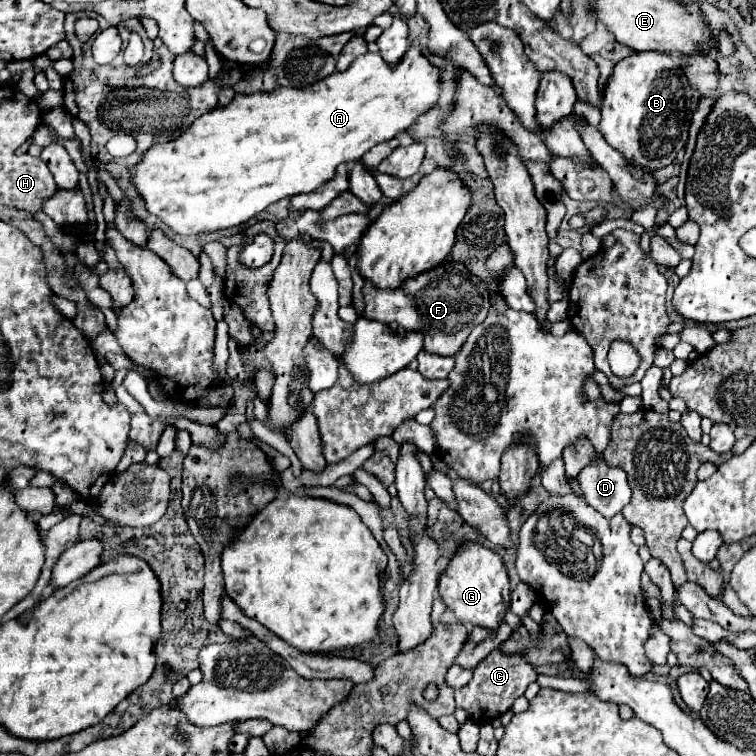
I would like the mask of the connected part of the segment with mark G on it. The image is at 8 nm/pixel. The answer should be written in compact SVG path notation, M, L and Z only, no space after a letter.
M476 543L462 545L448 563L446 571L440 575L438 593L462 625L478 625L496 631L510 607L510 583L502 557Z

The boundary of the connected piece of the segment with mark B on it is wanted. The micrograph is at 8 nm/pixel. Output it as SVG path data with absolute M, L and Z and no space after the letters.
M632 51L614 65L604 87L600 131L630 163L648 167L650 171L666 167L686 145L692 119L692 93L686 75L668 53Z

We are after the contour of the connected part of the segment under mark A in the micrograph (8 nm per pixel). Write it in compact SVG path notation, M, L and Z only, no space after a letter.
M410 45L410 49L404 53L402 61L398 61L394 67L388 65L380 53L366 53L360 55L346 71L336 71L332 75L328 75L326 79L320 79L318 83L304 87L304 89L294 89L294 87L278 87L272 93L252 93L252 95L236 95L226 107L216 107L216 111L204 113L198 121L194 121L186 133L182 133L178 139L170 141L170 143L162 143L162 145L154 145L150 147L150 151L146 151L144 161L140 161L136 165L136 171L132 175L132 181L138 189L138 193L146 199L146 209L158 217L162 217L176 233L182 235L190 235L190 233L198 233L198 231L220 231L220 229L228 229L228 227L236 227L248 219L252 219L254 215L262 213L270 203L284 199L284 197L292 197L292 195L300 195L300 193L308 193L318 189L322 183L326 183L326 179L334 177L334 171L340 163L348 163L348 161L360 161L362 155L366 151L370 151L374 145L390 141L396 133L408 129L410 125L416 123L416 119L424 113L428 113L432 107L436 107L438 97L440 97L440 67L432 65L428 61L426 55L420 53L420 45Z

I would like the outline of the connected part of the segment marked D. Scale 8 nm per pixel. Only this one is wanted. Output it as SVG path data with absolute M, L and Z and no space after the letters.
M596 453L594 459L580 471L578 485L586 503L590 503L604 517L620 513L630 501L626 471L620 467L610 467L600 453Z

